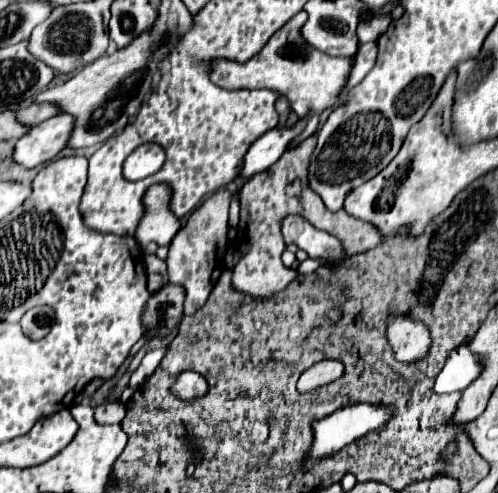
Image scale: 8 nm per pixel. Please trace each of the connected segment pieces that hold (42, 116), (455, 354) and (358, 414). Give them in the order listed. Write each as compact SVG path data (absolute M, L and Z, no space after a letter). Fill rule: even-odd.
M32 103L30 107L26 105L18 109L18 121L26 125L38 125L54 115L58 115L58 107L54 107L52 103Z
M466 345L458 347L448 355L448 361L440 375L436 377L434 391L436 393L456 393L464 391L478 375L480 375L480 361Z
M348 403L338 407L332 415L326 415L324 419L318 419L312 423L312 431L314 431L314 441L302 461L302 471L310 471L310 467L318 465L320 461L336 455L340 449L344 449L346 445L350 445L352 441L384 427L392 417L392 407L386 407L382 403L374 405L374 403Z

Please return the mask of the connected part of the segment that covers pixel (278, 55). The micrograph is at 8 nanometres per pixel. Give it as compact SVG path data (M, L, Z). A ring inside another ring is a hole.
M306 11L294 15L294 19L280 27L262 47L262 51L258 51L258 55L248 59L246 63L228 59L210 61L210 81L222 89L270 89L278 95L284 95L298 117L304 117L308 113L320 113L326 107L338 105L342 101L342 87L348 81L352 61L344 57L330 57L310 47L300 35L300 27L306 23L306 19ZM332 99L334 103L330 105Z

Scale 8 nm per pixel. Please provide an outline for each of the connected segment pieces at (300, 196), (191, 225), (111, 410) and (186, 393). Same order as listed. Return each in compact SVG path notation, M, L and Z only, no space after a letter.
M310 135L300 145L288 149L270 169L250 177L242 191L240 191L240 225L234 245L244 251L244 257L240 263L232 269L232 285L235 289L246 295L254 295L254 299L268 299L270 295L276 295L278 291L284 291L288 283L298 275L297 270L284 267L280 251L284 251L286 244L280 231L284 215L304 215L316 229L324 229L330 235L338 237L346 255L368 251L376 245L380 245L380 233L374 225L360 221L356 217L350 217L346 211L330 213L322 199L310 191L308 185L308 167L310 167L310 155L314 153L316 135Z
M228 189L216 191L208 197L202 207L198 207L186 221L186 225L174 235L170 243L170 251L166 257L166 265L170 271L168 281L180 283L186 289L186 303L184 313L194 315L206 301L214 287L214 281L224 271L224 255L228 247L228 209L230 209L232 193Z
M114 401L108 405L100 405L94 409L94 419L100 425L112 425L112 423L120 423L124 419L124 403L122 401Z
M182 371L182 375L178 375L178 379L170 391L174 391L174 395L178 395L178 399L194 401L194 399L200 399L202 395L206 395L208 381L202 379L202 375L194 373L194 371Z

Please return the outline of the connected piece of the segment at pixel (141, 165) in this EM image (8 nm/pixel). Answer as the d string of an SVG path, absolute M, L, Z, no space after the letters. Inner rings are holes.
M144 143L130 155L130 159L126 159L124 171L134 173L134 179L138 181L148 175L154 175L162 167L162 163L164 163L162 147L154 143Z

